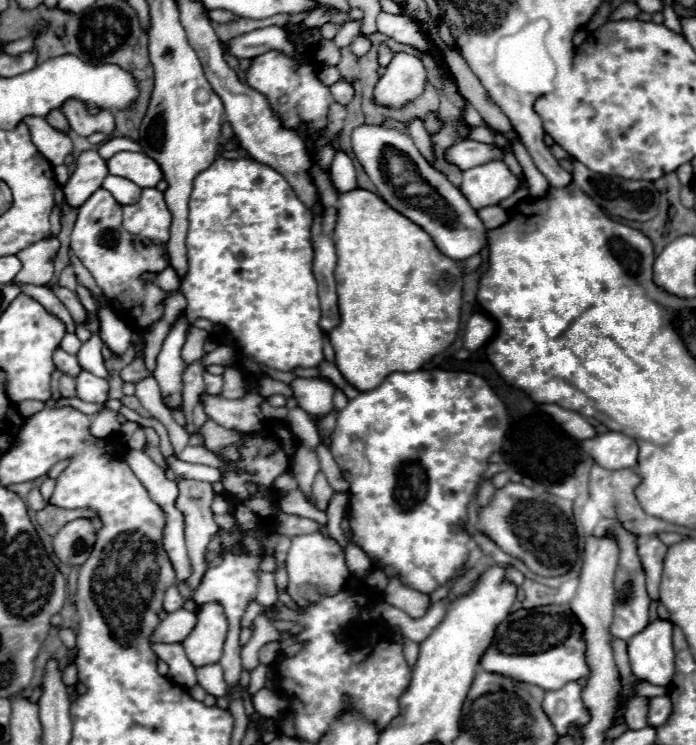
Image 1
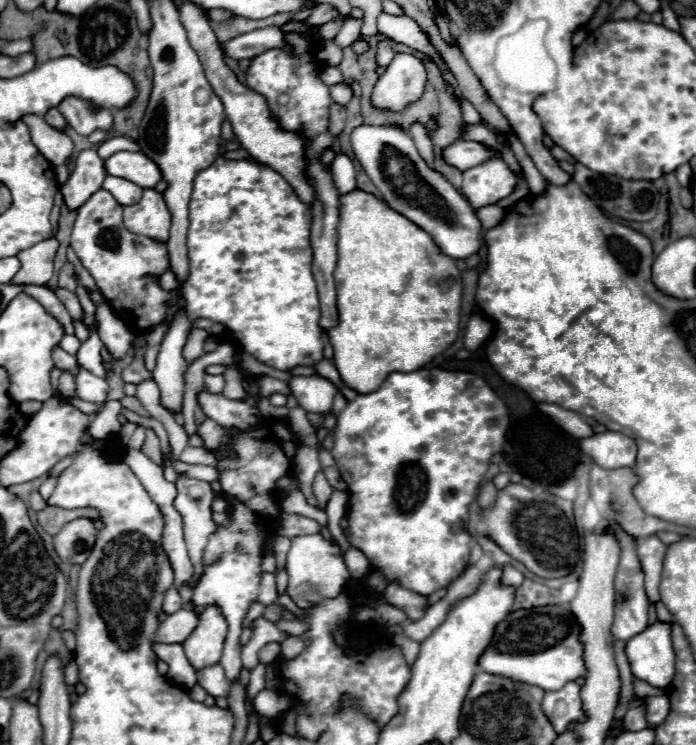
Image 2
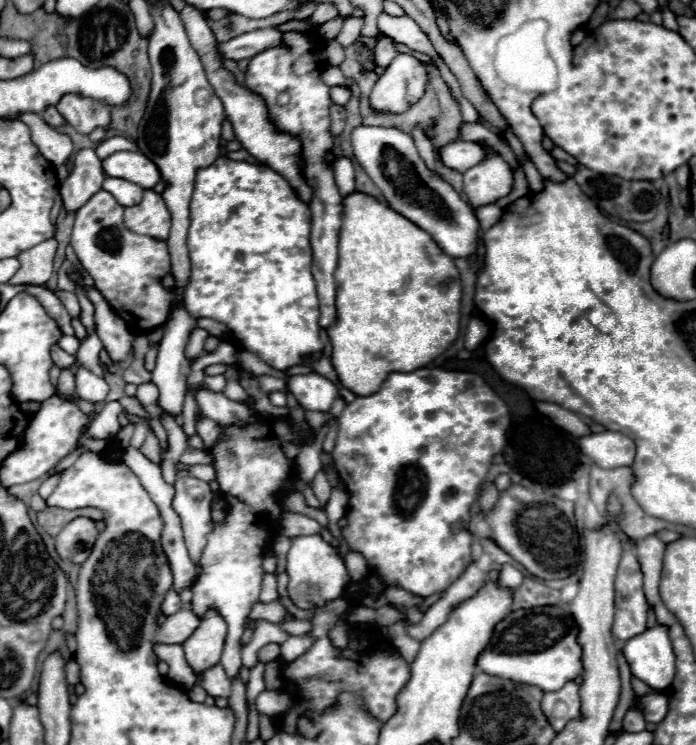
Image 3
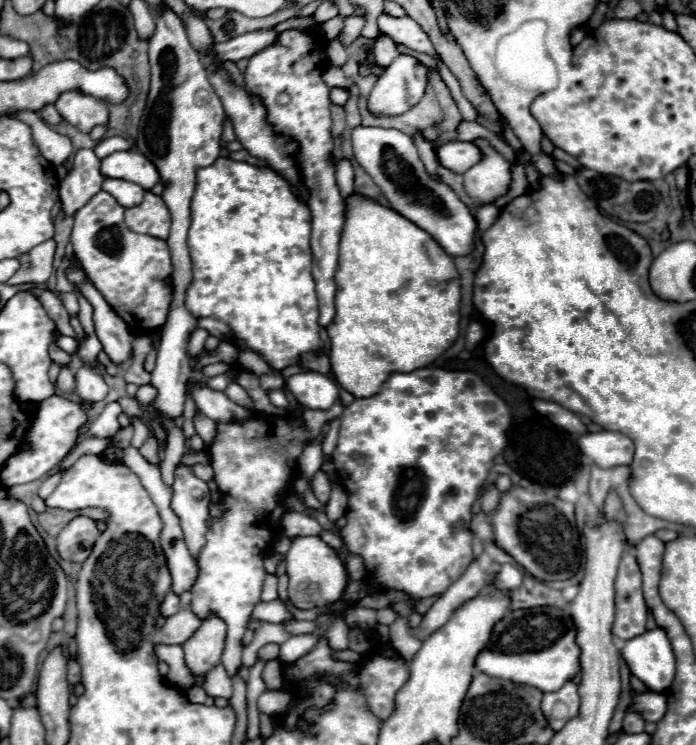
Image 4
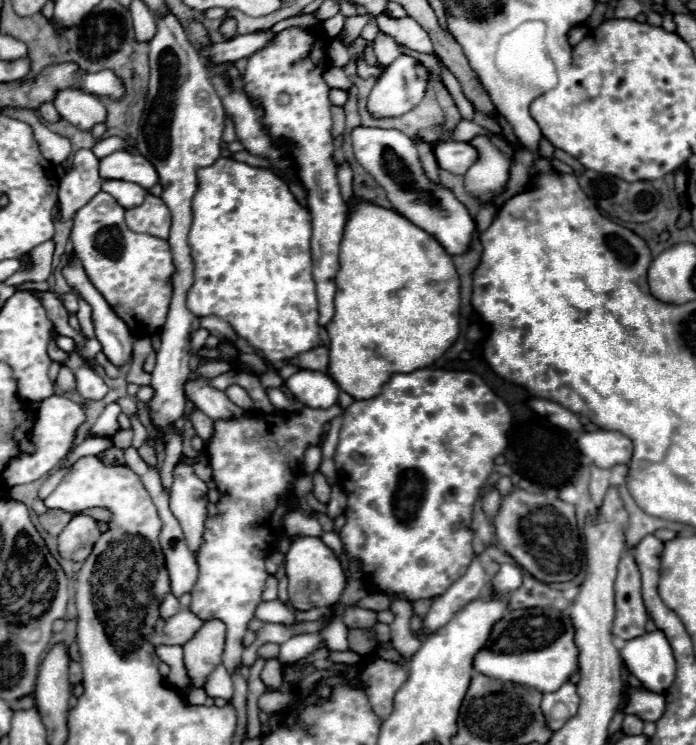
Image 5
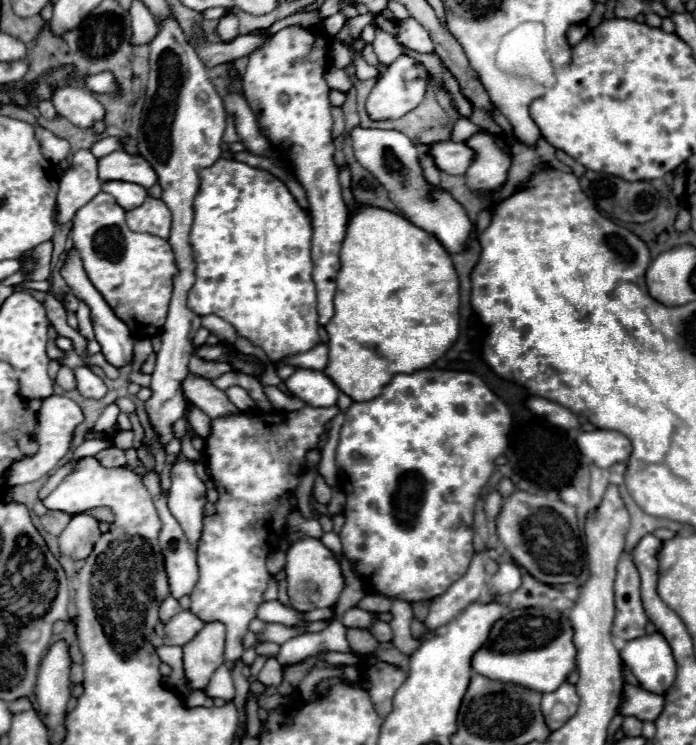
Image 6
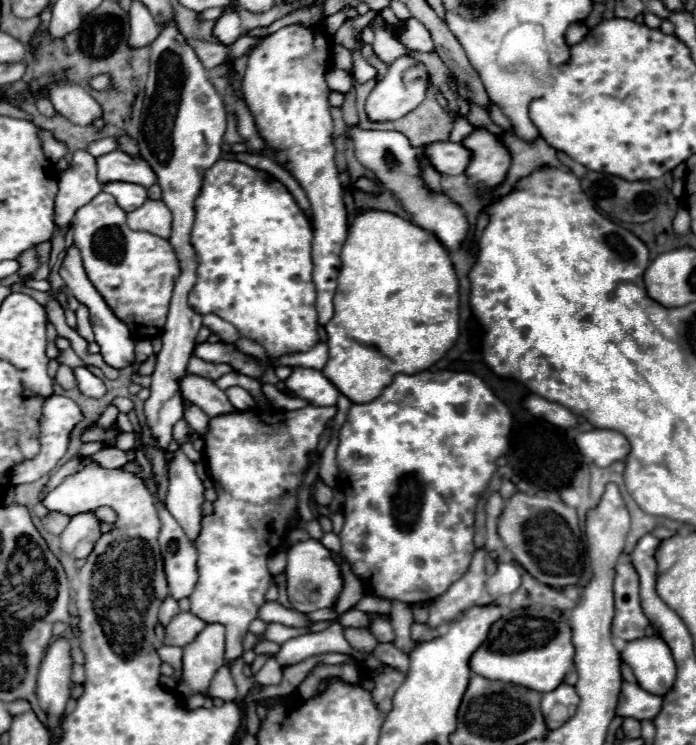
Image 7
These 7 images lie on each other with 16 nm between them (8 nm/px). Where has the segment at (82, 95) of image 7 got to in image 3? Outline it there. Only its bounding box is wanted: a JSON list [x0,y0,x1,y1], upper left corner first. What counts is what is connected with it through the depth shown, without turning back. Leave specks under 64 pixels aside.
[56,96,110,134]

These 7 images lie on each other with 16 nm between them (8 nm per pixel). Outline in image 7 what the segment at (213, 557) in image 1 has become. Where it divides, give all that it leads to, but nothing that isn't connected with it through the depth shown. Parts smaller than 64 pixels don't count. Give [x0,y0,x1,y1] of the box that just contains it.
[168,450,204,544]

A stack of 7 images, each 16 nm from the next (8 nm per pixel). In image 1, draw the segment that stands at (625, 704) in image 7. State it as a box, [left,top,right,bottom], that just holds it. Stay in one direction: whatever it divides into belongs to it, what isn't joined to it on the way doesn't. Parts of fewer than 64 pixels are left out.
[648,696,672,726]

